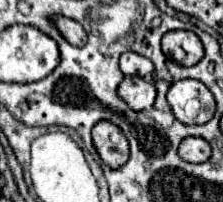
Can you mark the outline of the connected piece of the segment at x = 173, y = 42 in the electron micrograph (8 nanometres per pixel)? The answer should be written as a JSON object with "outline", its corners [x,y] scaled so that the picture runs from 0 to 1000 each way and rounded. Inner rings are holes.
{"outline":[[[839,149],[749,158],[722,198],[731,267],[803,327],[865,327],[910,287],[910,218],[883,168]]]}

